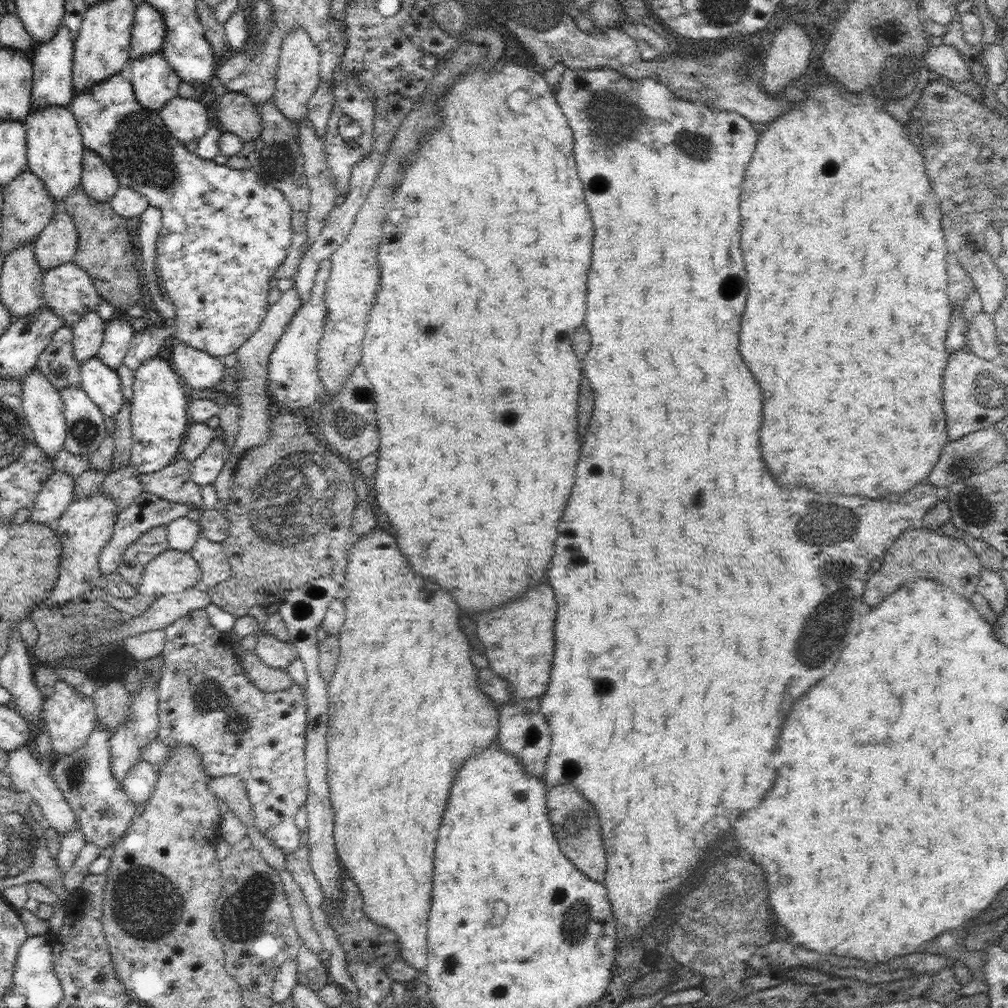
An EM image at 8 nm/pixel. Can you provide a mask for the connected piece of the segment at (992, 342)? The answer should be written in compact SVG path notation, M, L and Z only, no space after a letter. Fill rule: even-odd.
M981 311L968 324L967 336L971 351L981 359L999 361L1001 347L992 316Z

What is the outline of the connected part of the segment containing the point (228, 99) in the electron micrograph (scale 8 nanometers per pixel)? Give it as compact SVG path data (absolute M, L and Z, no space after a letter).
M226 91L213 110L222 130L237 134L244 142L256 140L263 131L256 105L243 92Z

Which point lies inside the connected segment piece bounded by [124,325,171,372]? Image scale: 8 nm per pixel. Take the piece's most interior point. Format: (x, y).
(145, 344)

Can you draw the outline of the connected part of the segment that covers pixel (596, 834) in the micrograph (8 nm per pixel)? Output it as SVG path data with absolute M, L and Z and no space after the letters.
M570 783L557 784L554 788L548 789L546 804L560 851L590 880L602 883L606 878L606 849L595 806L581 796L578 789Z

